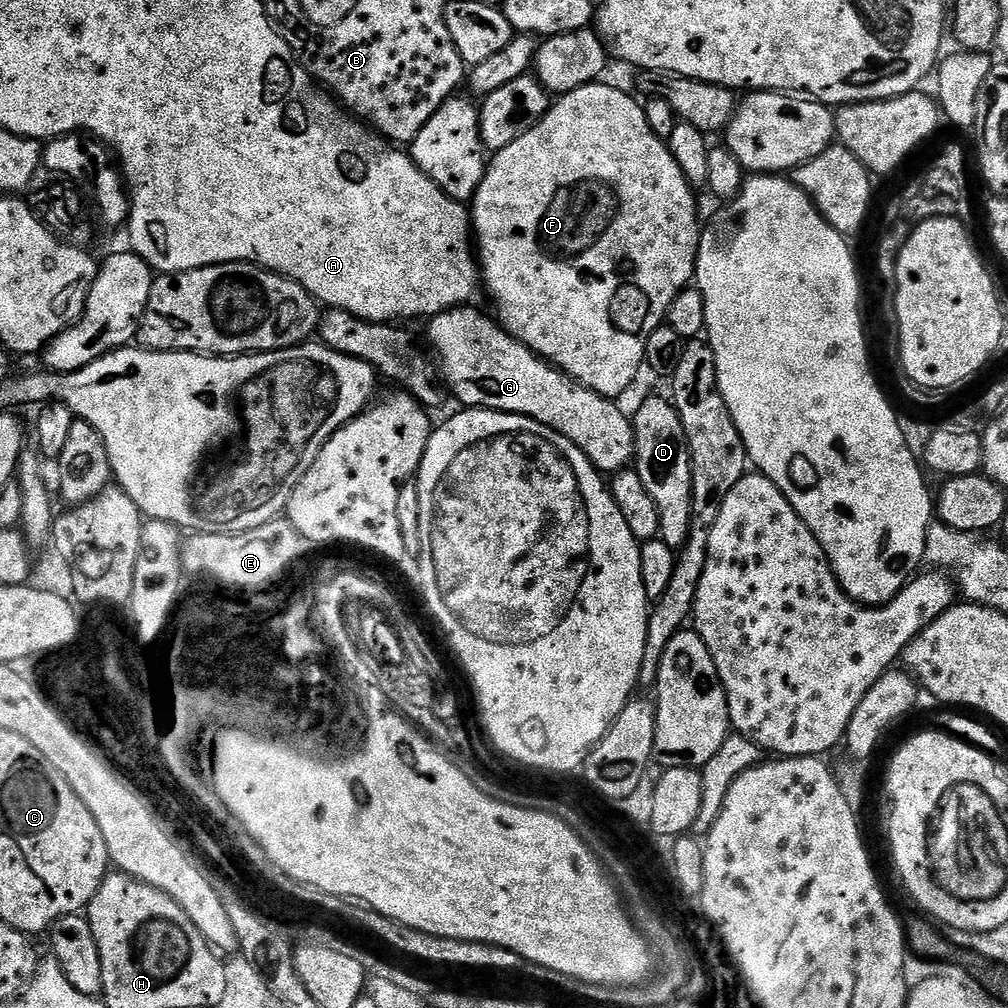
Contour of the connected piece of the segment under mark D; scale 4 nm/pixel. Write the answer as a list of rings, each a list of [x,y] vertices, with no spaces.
[[[652,396],[644,400],[631,417],[632,443],[634,445],[634,471],[642,478],[642,486],[650,490],[650,498],[654,498],[654,506],[658,506],[660,519],[659,539],[664,540],[673,550],[683,548],[688,529],[692,526],[692,459],[688,453],[688,439],[682,426],[682,418],[671,399]]]

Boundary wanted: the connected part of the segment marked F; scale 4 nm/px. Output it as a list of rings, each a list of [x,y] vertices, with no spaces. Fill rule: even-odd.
[[[593,82],[593,83],[590,83],[590,84],[587,84],[587,85],[586,85],[586,86],[582,86],[582,87],[581,87],[581,88],[579,88],[579,89],[578,89],[578,90],[574,90],[574,91],[573,91],[573,92],[565,92],[565,93],[563,93],[563,95],[561,95],[561,96],[560,96],[560,97],[559,97],[559,99],[557,99],[557,100],[560,100],[560,101],[558,101],[558,102],[557,102],[557,104],[556,104],[556,101],[555,101],[555,103],[553,103],[553,104],[552,104],[552,105],[551,105],[551,107],[549,107],[549,110],[548,110],[548,112],[547,112],[547,113],[546,113],[546,115],[544,115],[544,116],[543,116],[543,118],[542,118],[542,119],[540,119],[540,121],[539,121],[539,122],[537,122],[537,123],[536,123],[536,124],[535,124],[535,125],[534,125],[534,127],[533,127],[533,128],[531,128],[531,129],[530,129],[530,130],[526,130],[526,134],[522,134],[522,138],[517,138],[517,139],[516,139],[516,141],[514,141],[514,142],[510,142],[510,146],[506,146],[506,150],[502,150],[502,151],[501,151],[501,152],[498,152],[498,153],[495,153],[495,155],[493,155],[493,156],[492,156],[492,157],[491,157],[491,159],[489,159],[489,160],[488,160],[488,161],[487,161],[487,164],[486,164],[486,167],[485,167],[485,170],[484,170],[484,177],[483,177],[483,178],[482,178],[482,182],[481,182],[481,183],[480,183],[480,185],[479,185],[479,186],[478,186],[478,190],[477,190],[477,191],[476,191],[476,194],[475,194],[475,196],[473,196],[473,197],[472,197],[472,199],[471,199],[471,201],[470,201],[470,227],[471,227],[471,229],[472,229],[472,231],[473,231],[473,233],[474,233],[474,248],[475,248],[475,251],[476,251],[476,252],[477,252],[477,253],[478,253],[478,263],[479,263],[479,266],[480,266],[480,271],[481,271],[481,273],[482,273],[482,284],[483,284],[483,287],[484,287],[484,288],[485,288],[485,289],[486,289],[486,292],[487,292],[487,288],[488,288],[488,292],[489,292],[489,294],[490,294],[490,295],[492,295],[492,300],[493,300],[493,302],[494,302],[494,303],[496,303],[496,312],[495,312],[495,311],[494,311],[494,316],[495,316],[495,319],[496,319],[496,320],[497,320],[497,321],[498,321],[498,323],[499,323],[499,325],[500,325],[500,327],[502,327],[502,328],[505,328],[505,330],[507,330],[507,331],[508,331],[508,332],[509,332],[509,334],[511,334],[511,336],[513,336],[513,337],[514,337],[514,338],[515,338],[515,339],[516,339],[516,340],[517,340],[517,341],[518,341],[518,342],[522,342],[522,343],[523,343],[523,344],[525,344],[525,346],[526,346],[526,347],[528,347],[528,348],[529,348],[529,349],[530,349],[530,351],[531,351],[531,352],[535,352],[535,353],[536,353],[536,355],[537,355],[537,356],[539,356],[539,357],[540,357],[540,359],[542,359],[542,360],[547,360],[547,361],[548,361],[548,363],[549,363],[549,364],[551,364],[551,365],[552,365],[552,367],[554,367],[554,368],[559,368],[559,369],[560,369],[560,371],[561,371],[561,372],[563,372],[563,373],[564,373],[564,375],[566,375],[566,376],[570,376],[570,377],[572,377],[572,379],[574,379],[574,380],[577,380],[577,381],[578,381],[578,382],[579,382],[579,383],[580,383],[580,385],[582,385],[582,386],[583,386],[583,387],[584,387],[584,388],[589,388],[589,389],[590,389],[590,390],[594,390],[594,391],[595,391],[595,392],[596,392],[596,393],[598,393],[598,395],[600,395],[600,396],[602,396],[602,397],[605,397],[605,398],[620,398],[620,395],[622,395],[622,394],[623,394],[623,392],[624,392],[624,391],[626,391],[626,390],[627,390],[627,388],[628,388],[628,387],[630,387],[630,386],[631,386],[631,384],[632,384],[632,383],[634,383],[634,382],[635,382],[635,380],[636,380],[636,375],[638,375],[638,374],[639,374],[639,372],[640,372],[640,368],[641,368],[641,372],[642,372],[642,365],[643,365],[643,364],[644,364],[644,351],[645,351],[645,350],[646,350],[646,338],[650,338],[650,334],[654,334],[654,330],[655,330],[655,329],[656,329],[656,328],[658,328],[658,327],[661,327],[661,325],[663,325],[663,324],[664,324],[664,323],[665,323],[665,320],[666,320],[666,317],[667,317],[667,314],[668,314],[668,307],[669,307],[669,306],[670,306],[670,302],[674,302],[674,298],[675,298],[675,297],[676,297],[676,295],[677,295],[677,294],[679,294],[679,293],[680,293],[680,291],[681,291],[681,290],[682,290],[682,289],[683,289],[683,288],[686,288],[686,287],[689,287],[689,285],[691,285],[691,284],[692,284],[692,283],[693,283],[693,280],[694,280],[694,277],[695,277],[695,274],[696,274],[696,251],[698,251],[698,249],[699,249],[699,248],[700,248],[700,234],[701,234],[701,231],[702,231],[702,220],[699,220],[699,218],[698,218],[698,217],[696,217],[696,196],[695,196],[695,194],[694,194],[694,193],[692,193],[692,192],[695,192],[695,191],[694,191],[694,188],[693,188],[693,185],[691,185],[691,184],[689,184],[689,183],[688,183],[688,180],[687,180],[687,178],[686,178],[686,177],[684,177],[684,175],[683,175],[683,174],[682,174],[682,170],[681,170],[681,169],[680,169],[680,167],[679,167],[679,166],[678,166],[678,162],[677,162],[677,161],[676,161],[676,159],[675,159],[675,158],[674,158],[674,154],[673,154],[673,153],[672,153],[672,151],[671,151],[671,150],[670,150],[670,149],[668,149],[668,146],[667,146],[667,143],[665,143],[665,141],[662,141],[662,140],[659,140],[659,138],[658,138],[658,137],[656,137],[656,135],[655,135],[655,134],[654,134],[654,130],[650,130],[650,122],[646,122],[646,114],[645,114],[645,113],[644,113],[644,110],[643,110],[643,107],[642,107],[642,104],[641,104],[641,101],[639,101],[639,102],[638,102],[638,101],[636,101],[636,100],[635,100],[635,98],[634,98],[634,97],[632,97],[632,96],[627,96],[627,94],[626,94],[626,93],[624,93],[624,92],[623,92],[623,90],[622,90],[622,89],[620,89],[620,88],[611,88],[611,86],[610,86],[610,85],[608,85],[608,84],[604,84],[604,83],[605,83],[605,82]]]

